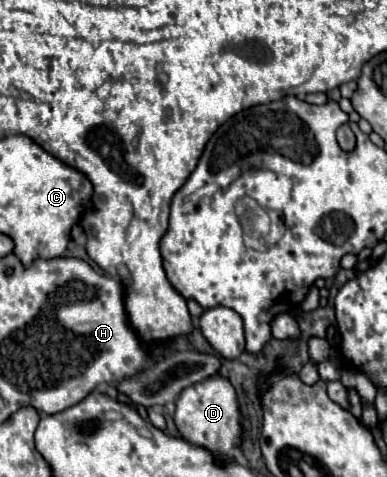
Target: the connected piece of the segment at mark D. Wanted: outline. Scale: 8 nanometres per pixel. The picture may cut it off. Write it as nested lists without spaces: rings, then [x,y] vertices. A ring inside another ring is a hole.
[[[210,377],[198,385],[190,385],[182,389],[182,393],[176,399],[174,409],[174,423],[180,435],[194,445],[202,445],[214,453],[218,461],[230,461],[224,457],[226,451],[234,449],[240,443],[240,415],[236,405],[236,393],[232,383],[226,377]]]

